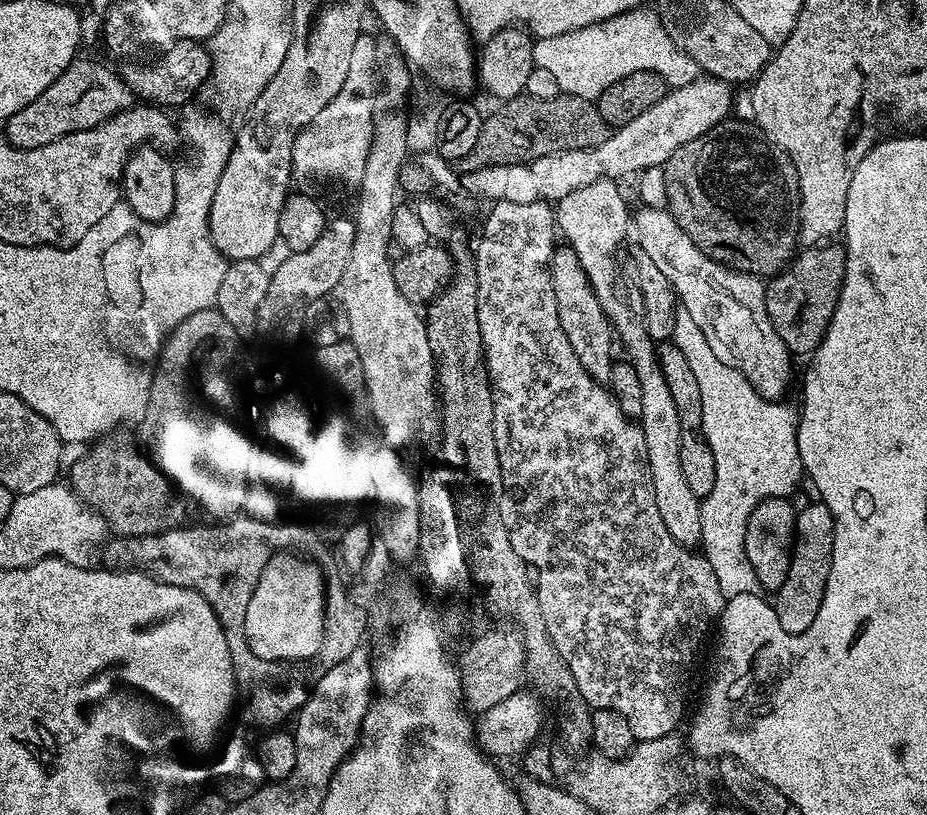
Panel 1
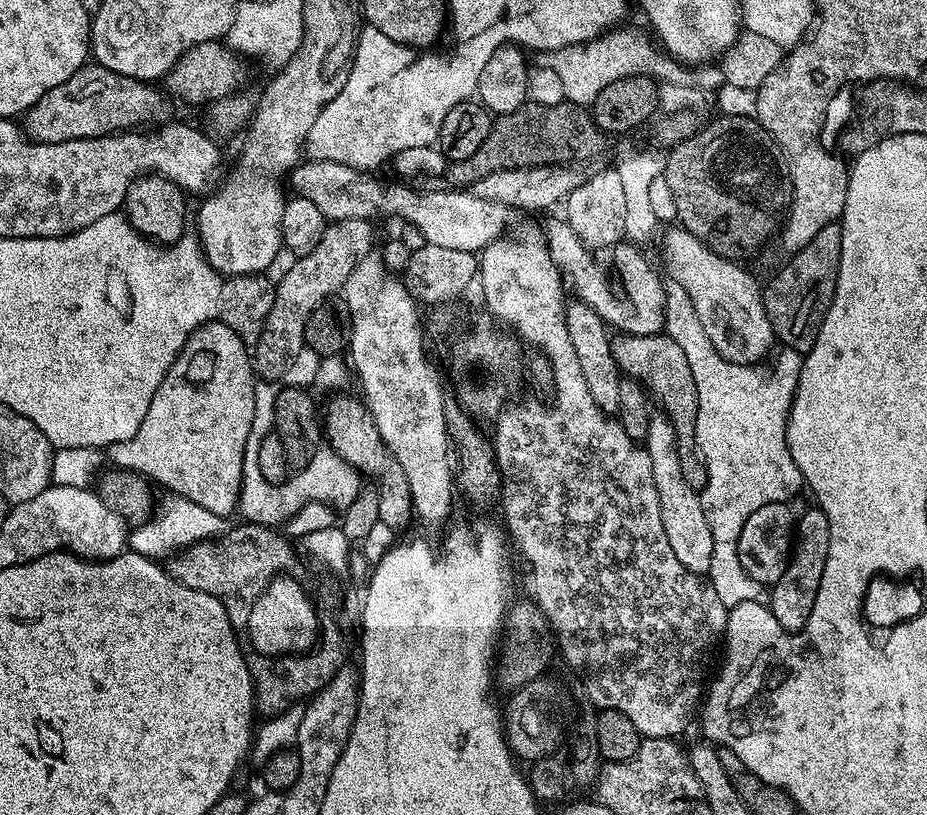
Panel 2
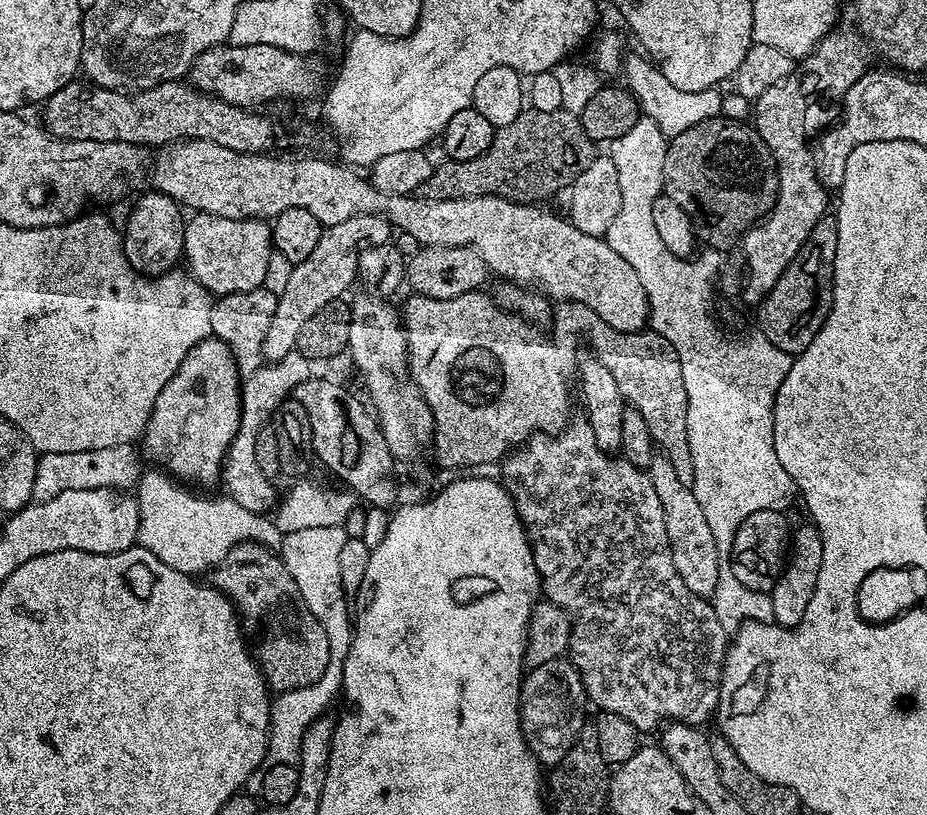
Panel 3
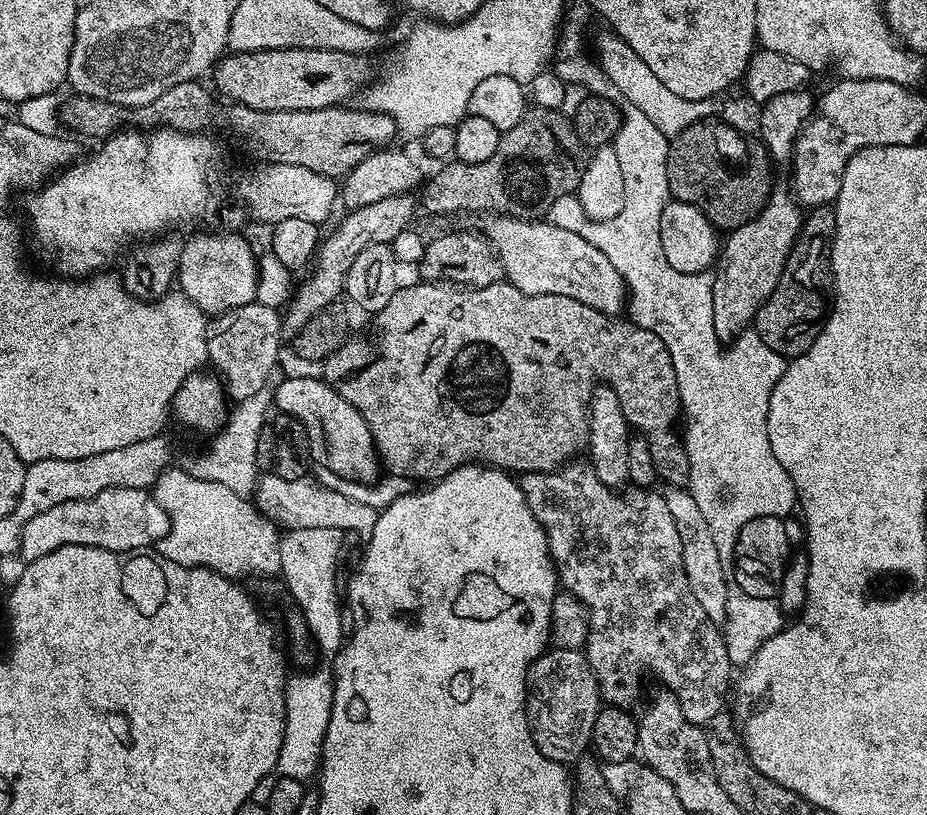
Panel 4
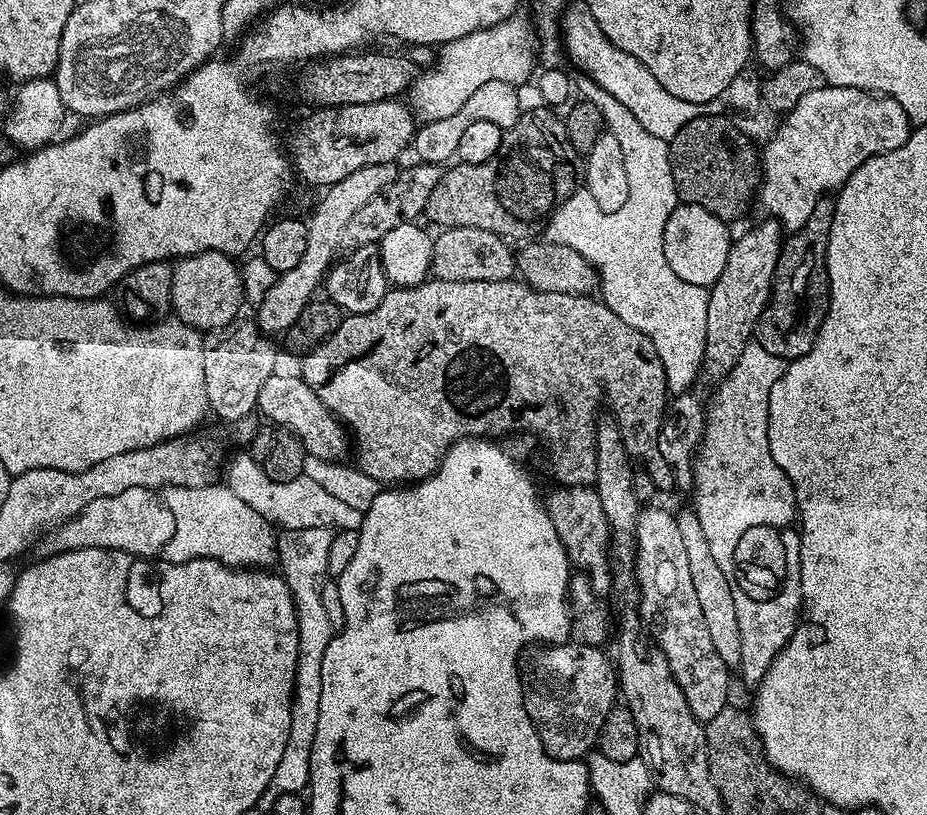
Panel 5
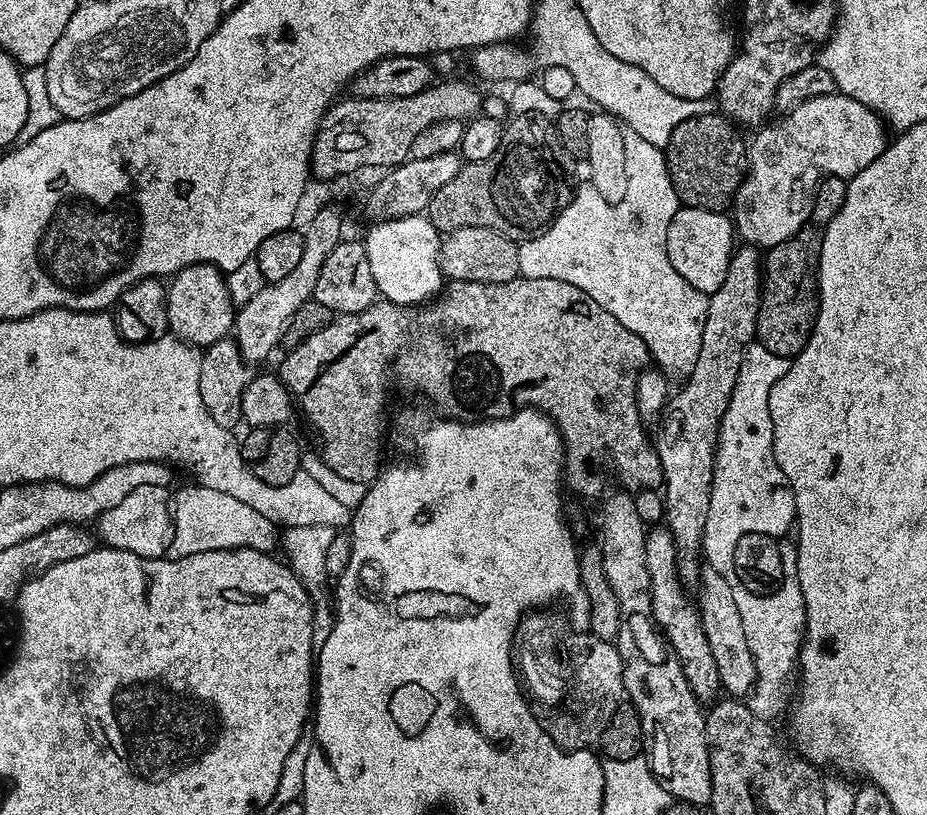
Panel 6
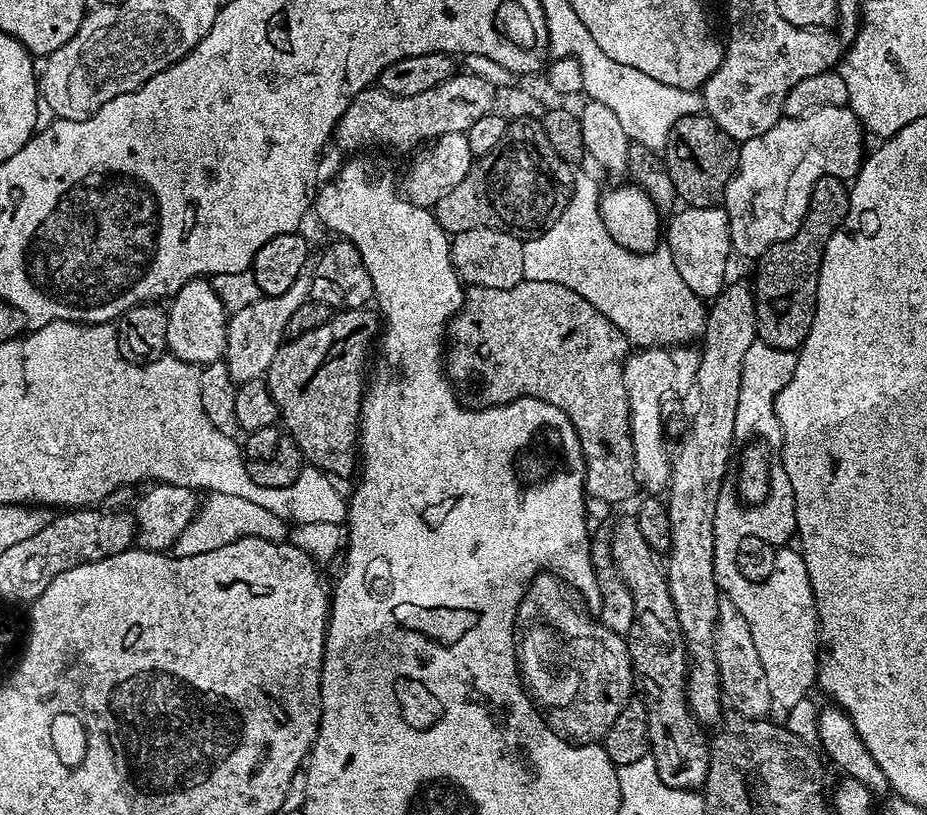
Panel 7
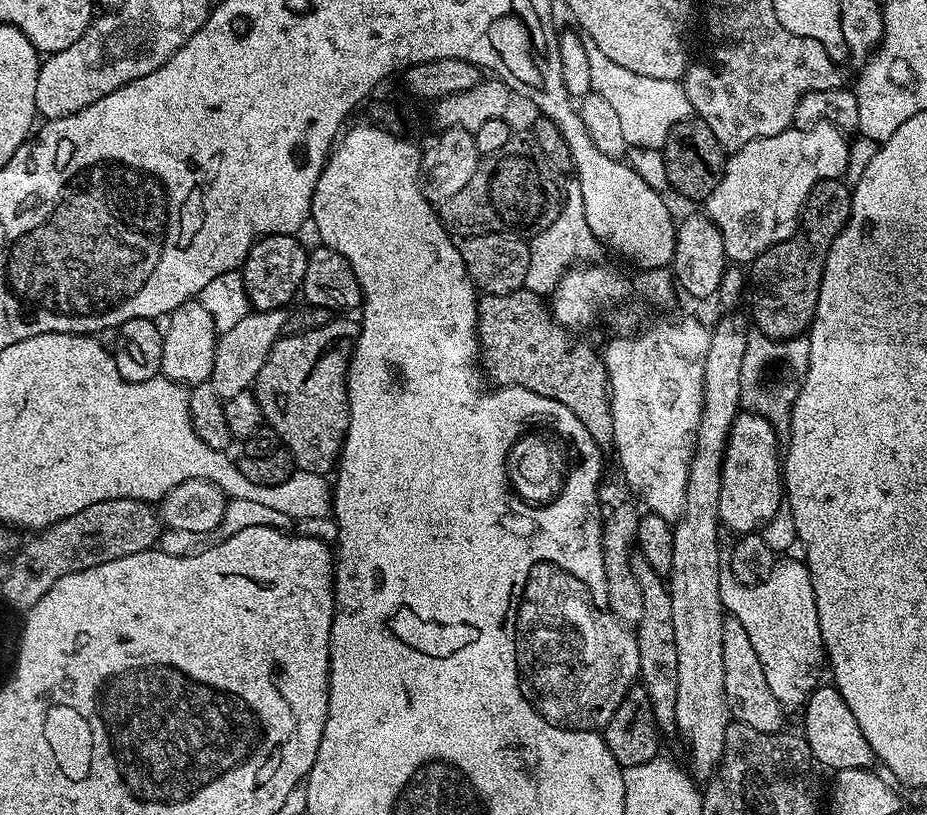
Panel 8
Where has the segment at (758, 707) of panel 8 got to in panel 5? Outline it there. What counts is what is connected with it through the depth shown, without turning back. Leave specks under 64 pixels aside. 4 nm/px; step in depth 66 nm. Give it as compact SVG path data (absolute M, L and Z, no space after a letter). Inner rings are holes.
M695 511L679 513L676 516L678 531L682 534L682 543L686 545L686 559L690 566L690 582L694 582L694 594L698 594L698 603L702 606L702 618L706 618L706 627L710 629L710 638L718 656L730 670L739 669L742 658L742 634L738 631L738 614L734 610L733 581L714 562L714 554L706 542L706 533L702 522L698 522Z

